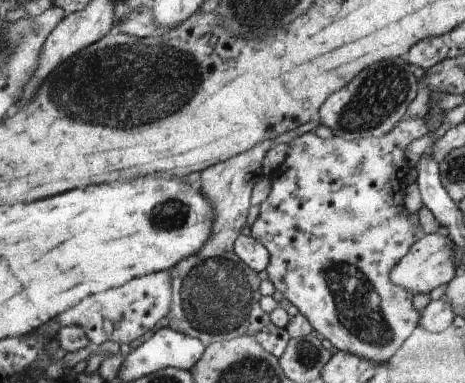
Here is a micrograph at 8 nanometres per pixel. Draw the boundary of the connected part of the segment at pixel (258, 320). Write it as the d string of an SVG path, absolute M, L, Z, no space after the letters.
M265 140L203 172L203 194L213 204L213 234L197 254L185 258L179 266L170 270L175 286L169 320L173 330L199 338L207 345L250 335L257 338L271 354L281 358L291 342L291 334L288 328L276 326L270 314L263 310L259 274L255 274L255 270L235 251L235 242L242 236L241 230L249 220L247 216L251 210L253 188L266 176L263 174L263 160L274 147L272 140Z

